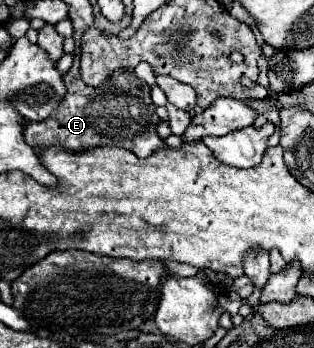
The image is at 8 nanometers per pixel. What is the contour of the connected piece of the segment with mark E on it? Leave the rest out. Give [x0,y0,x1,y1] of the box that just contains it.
[23,52,163,158]

